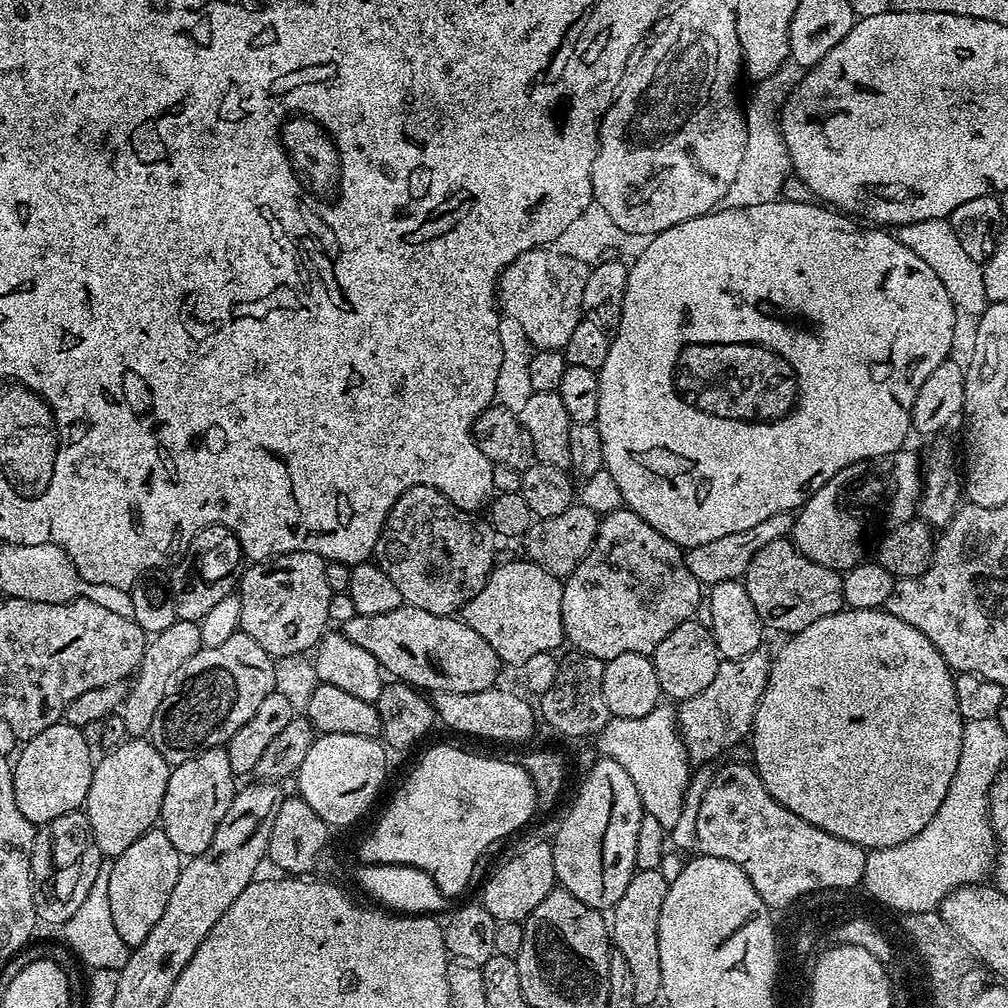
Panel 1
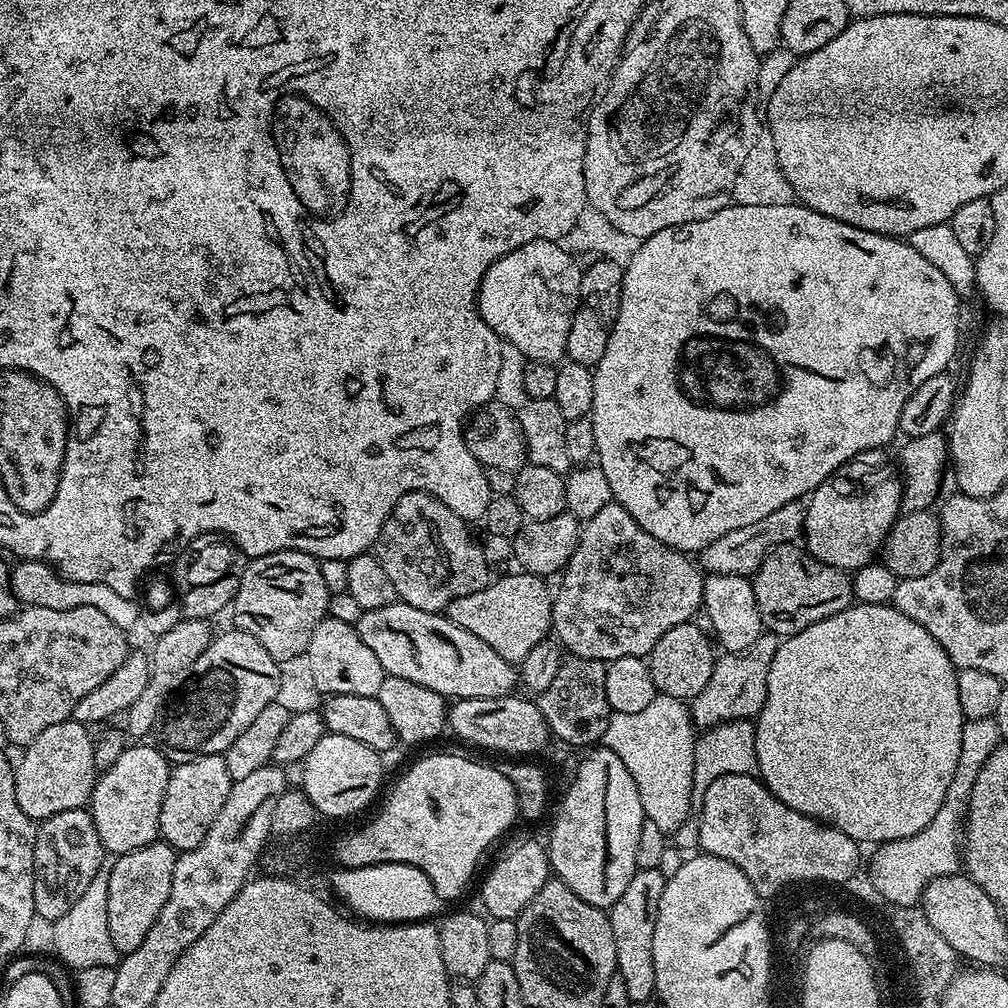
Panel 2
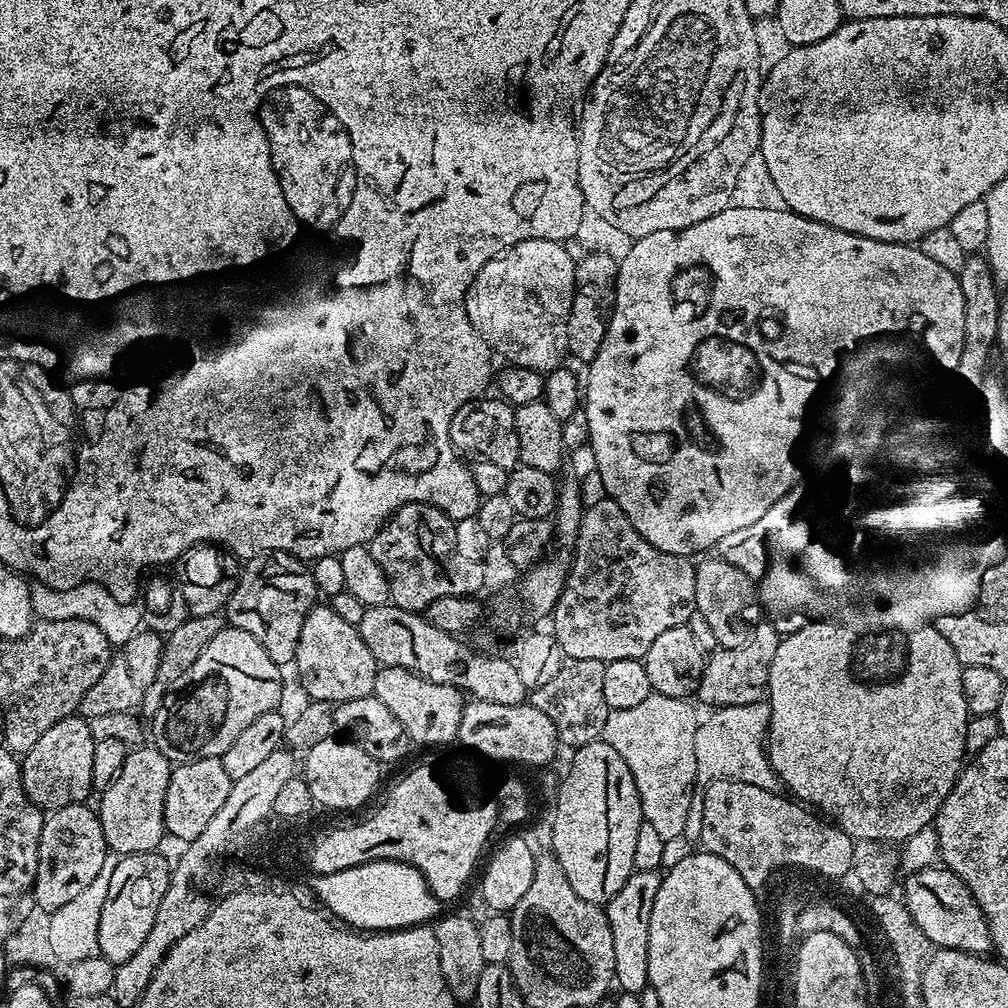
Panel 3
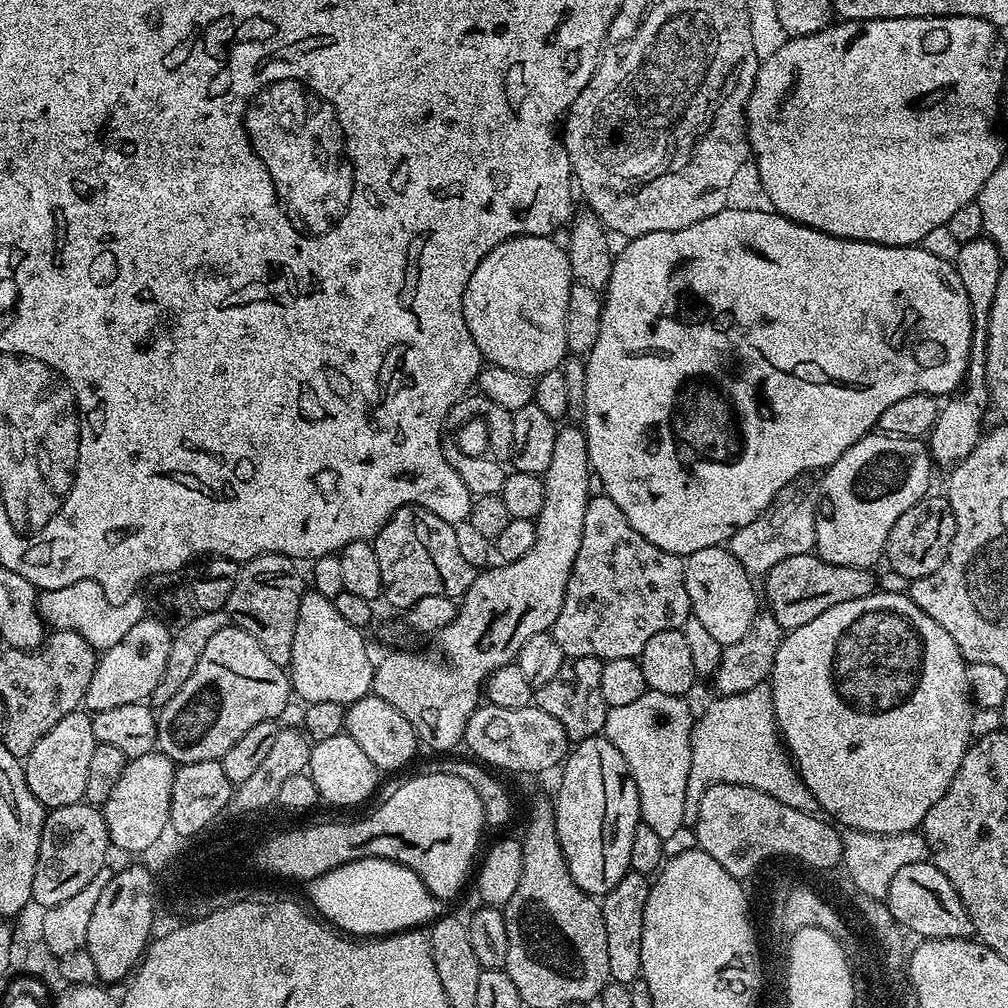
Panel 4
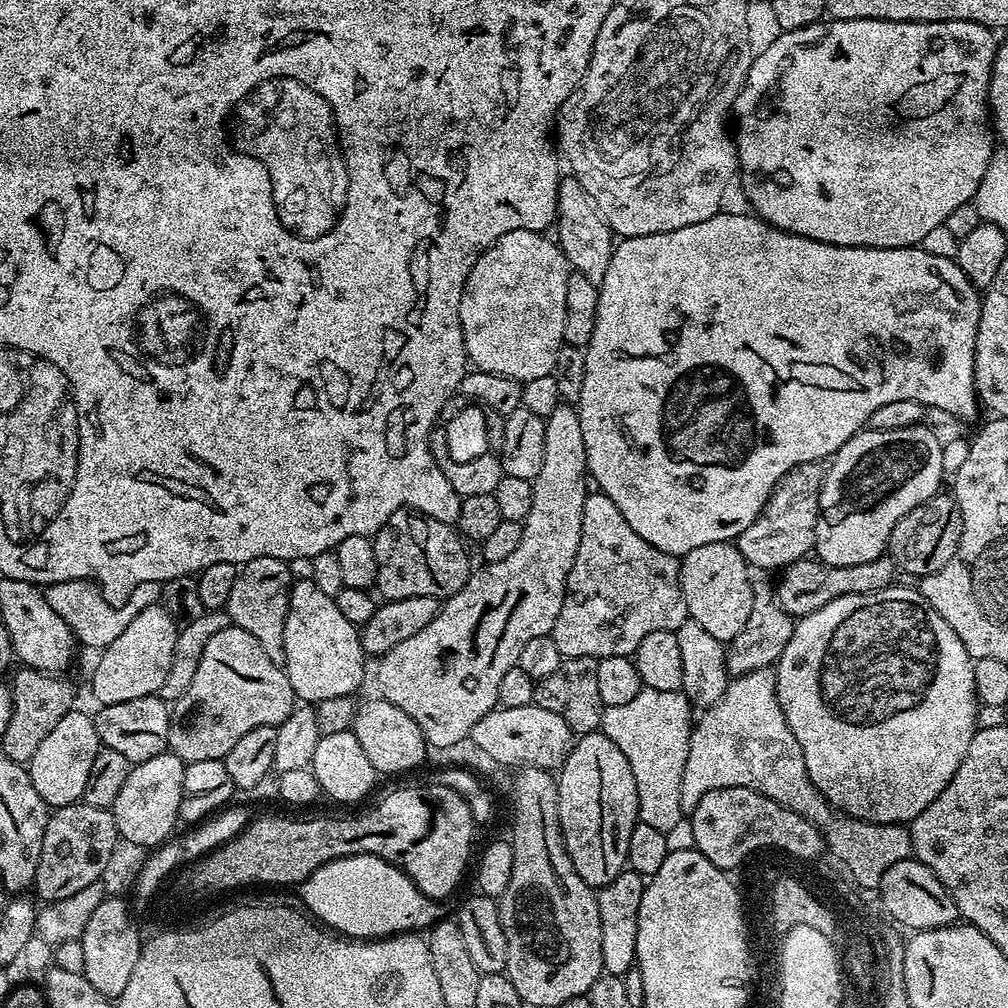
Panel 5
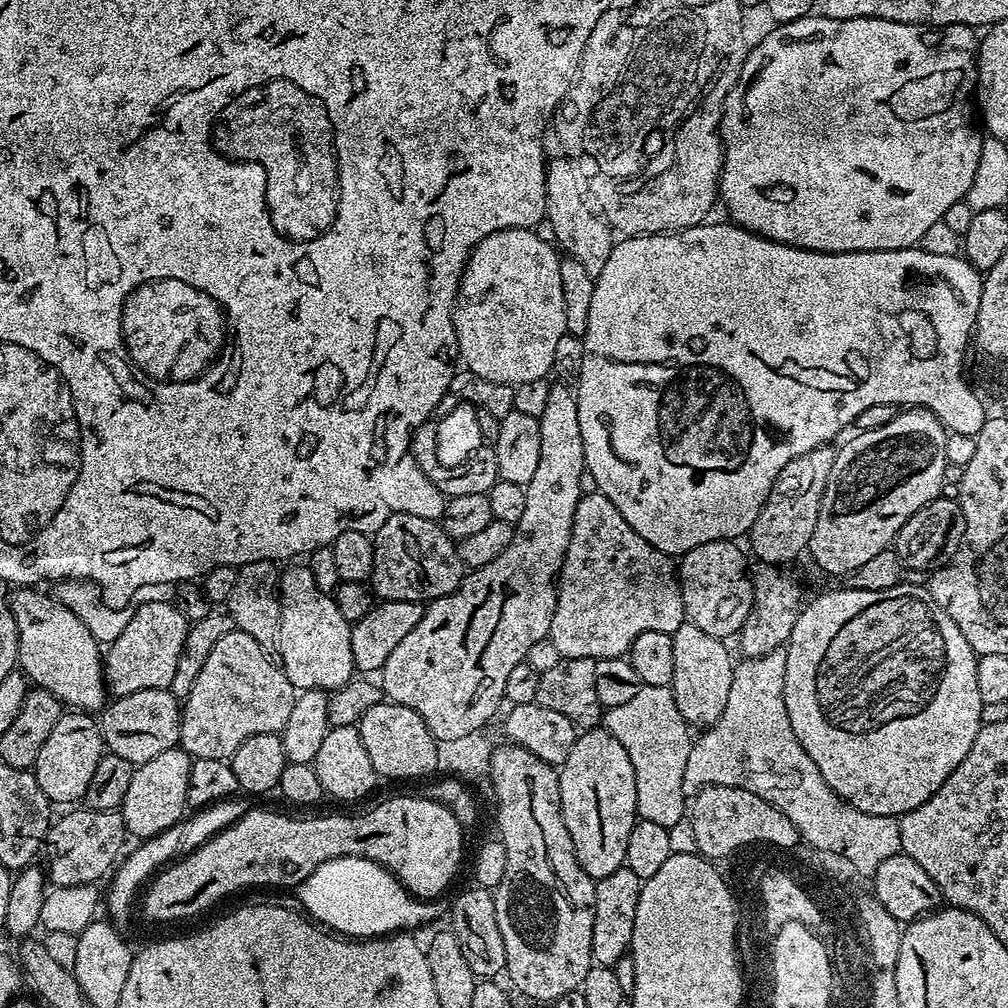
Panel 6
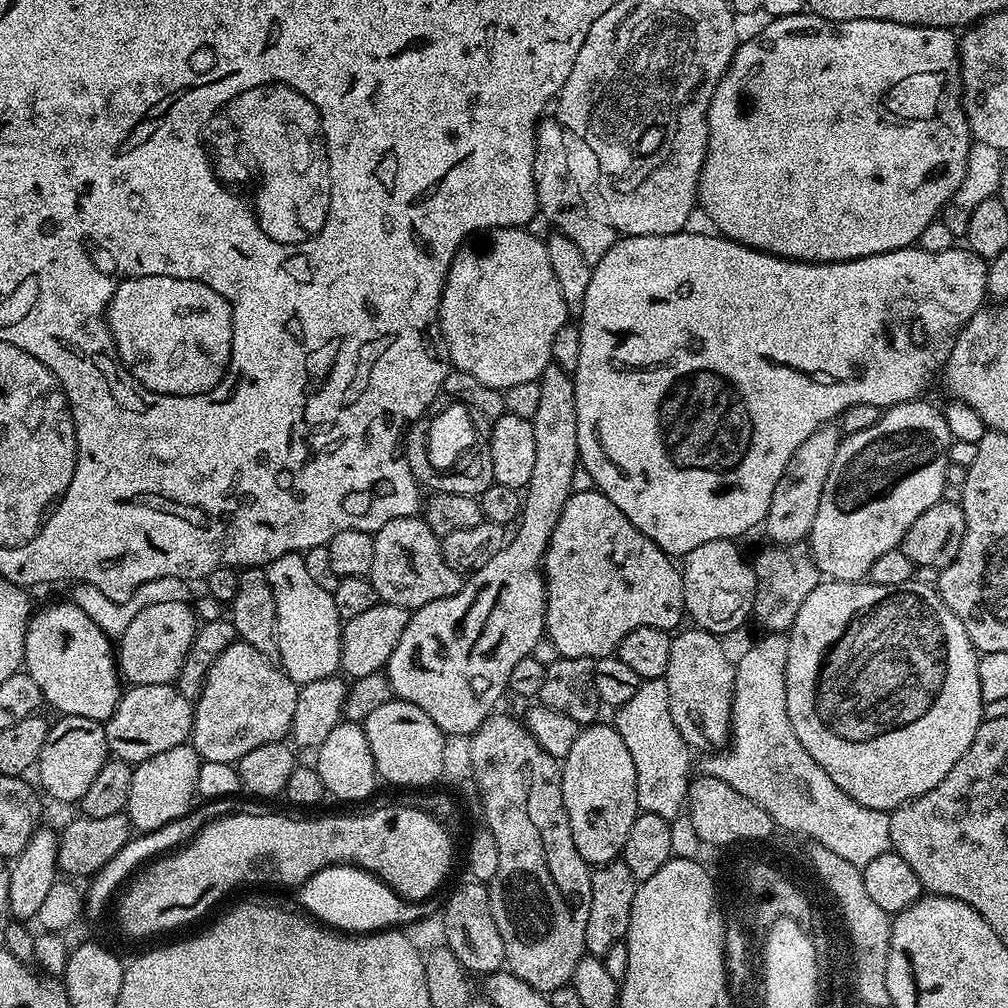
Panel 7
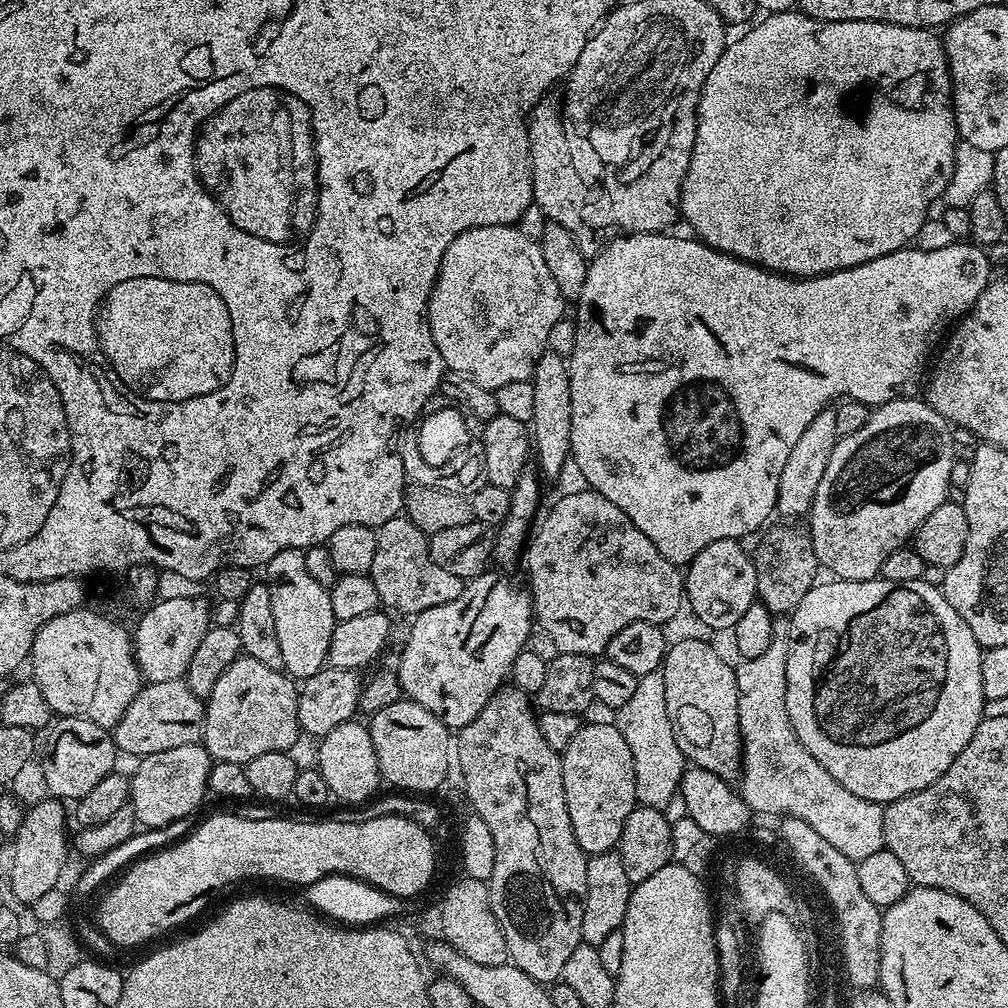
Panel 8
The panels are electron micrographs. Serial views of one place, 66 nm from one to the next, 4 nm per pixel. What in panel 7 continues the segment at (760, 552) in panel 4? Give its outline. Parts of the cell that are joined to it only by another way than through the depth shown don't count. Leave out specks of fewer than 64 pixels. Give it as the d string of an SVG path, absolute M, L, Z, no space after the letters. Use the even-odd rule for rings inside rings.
M835 423L824 424L786 462L786 470L782 478L778 478L778 486L774 486L774 498L770 498L770 510L762 525L762 532L769 536L776 546L799 544L809 539L814 526L814 514L818 514L818 502L822 502L822 486L826 486L826 478L830 474L830 466L834 466L834 458L840 449L842 432Z

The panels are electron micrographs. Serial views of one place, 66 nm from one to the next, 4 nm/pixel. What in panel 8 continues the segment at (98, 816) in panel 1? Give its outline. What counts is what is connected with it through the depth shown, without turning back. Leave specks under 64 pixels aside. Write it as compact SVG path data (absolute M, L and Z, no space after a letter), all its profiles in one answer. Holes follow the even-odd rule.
M203 743L174 746L162 754L150 754L139 761L136 773L130 776L130 803L137 825L145 829L165 827L176 819L186 819L209 795L208 779L214 761Z

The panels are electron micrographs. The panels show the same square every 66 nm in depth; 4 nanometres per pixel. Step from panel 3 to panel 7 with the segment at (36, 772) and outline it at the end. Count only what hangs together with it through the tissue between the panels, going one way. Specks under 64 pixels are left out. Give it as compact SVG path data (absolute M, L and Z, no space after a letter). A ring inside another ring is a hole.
M77 716L59 717L57 724L53 723L46 734L46 742L42 746L42 754L36 759L35 775L40 775L39 787L44 787L43 795L52 800L61 800L64 804L75 805L86 794L86 789L92 785L98 770L102 770L104 763L110 759L104 725L99 720L78 718Z

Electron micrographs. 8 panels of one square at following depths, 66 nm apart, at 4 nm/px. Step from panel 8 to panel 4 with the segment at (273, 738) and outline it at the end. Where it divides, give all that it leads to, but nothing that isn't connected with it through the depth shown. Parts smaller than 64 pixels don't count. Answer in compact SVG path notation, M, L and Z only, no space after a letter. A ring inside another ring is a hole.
M229 626L218 630L206 646L194 674L170 702L159 709L156 718L156 748L179 766L190 762L223 760L226 750L258 722L279 721L288 708L290 676L274 666L266 650L246 634Z

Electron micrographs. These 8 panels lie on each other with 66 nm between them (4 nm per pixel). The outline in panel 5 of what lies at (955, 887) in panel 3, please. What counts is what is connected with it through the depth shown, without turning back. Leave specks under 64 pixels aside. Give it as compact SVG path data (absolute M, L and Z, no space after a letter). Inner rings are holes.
M909 858L902 862L894 862L886 874L882 874L882 882L878 889L881 904L889 918L896 920L900 928L921 932L927 928L941 928L947 924L957 923L958 913L954 906L954 898L934 878L934 874L923 862Z

